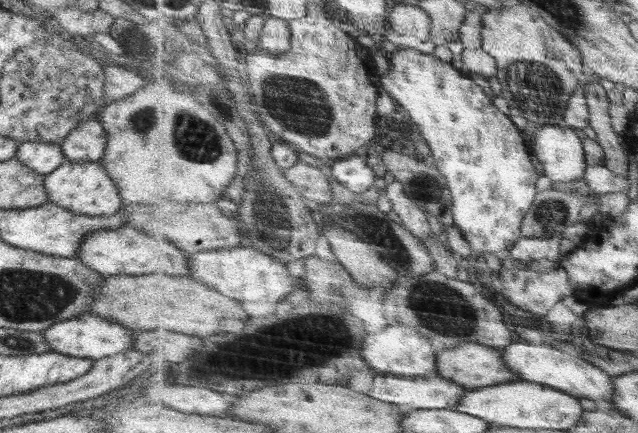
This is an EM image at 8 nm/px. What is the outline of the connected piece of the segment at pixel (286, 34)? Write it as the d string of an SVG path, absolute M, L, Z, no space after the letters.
M270 16L259 48L273 55L283 55L292 50L293 28L290 20Z

